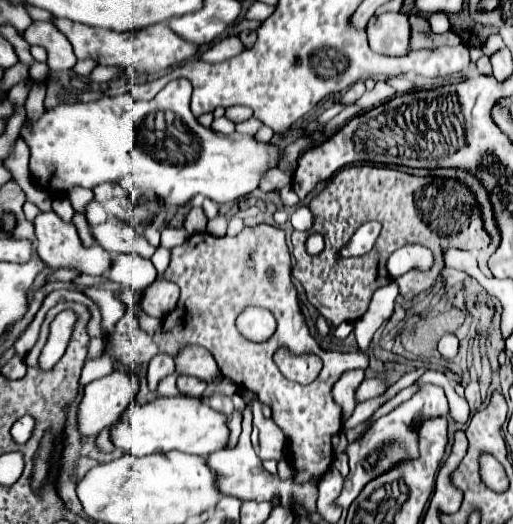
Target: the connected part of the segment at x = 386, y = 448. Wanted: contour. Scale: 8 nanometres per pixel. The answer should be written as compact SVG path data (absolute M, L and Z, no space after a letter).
M424 384L418 388L418 392L404 404L396 406L392 412L386 416L378 418L370 430L356 442L346 446L346 456L350 462L350 474L344 480L344 490L338 498L338 504L342 508L348 508L354 498L360 494L360 490L372 480L378 478L378 474L384 474L384 470L390 470L396 466L396 462L406 462L412 458L418 458L418 442L416 442L416 426L424 422L424 418L436 418L436 416L446 416L448 414L448 402L442 386L434 384Z

